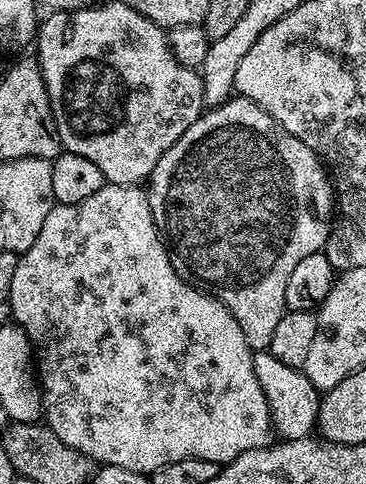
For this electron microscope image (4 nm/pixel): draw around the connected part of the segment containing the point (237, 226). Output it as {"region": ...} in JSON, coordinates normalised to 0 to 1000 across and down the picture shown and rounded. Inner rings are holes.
{"region":[[[634,198],[601,219],[574,221],[546,236],[544,244],[508,269],[497,281],[429,331],[429,347],[418,347],[399,386],[402,411],[423,457],[440,463],[443,481],[451,486],[451,506],[467,529],[473,554],[505,579],[541,587],[555,595],[582,597],[585,614],[617,628],[626,645],[637,645],[637,661],[658,669],[658,686],[669,686],[669,702],[686,713],[689,725],[727,723],[746,702],[746,684],[768,663],[768,653],[784,647],[779,628],[779,593],[801,552],[833,529],[874,523],[893,506],[893,490],[904,483],[910,465],[910,384],[899,374],[896,353],[869,318],[811,281],[801,281],[735,231],[724,231],[691,207],[661,198]]]}

